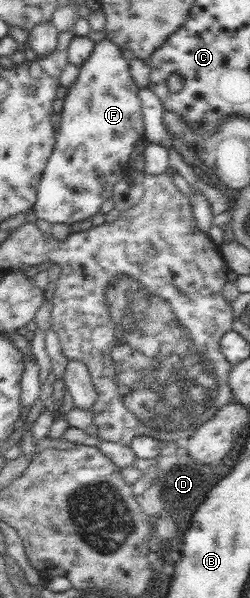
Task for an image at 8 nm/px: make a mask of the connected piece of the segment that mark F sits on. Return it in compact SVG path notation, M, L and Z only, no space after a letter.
M105 38L95 44L90 57L80 69L74 85L67 90L63 98L61 124L56 134L55 148L45 165L32 209L38 218L51 224L70 225L92 219L100 211L101 205L111 197L115 183L122 177L130 154L144 133L139 88L133 80L129 61L124 59L121 48Z

